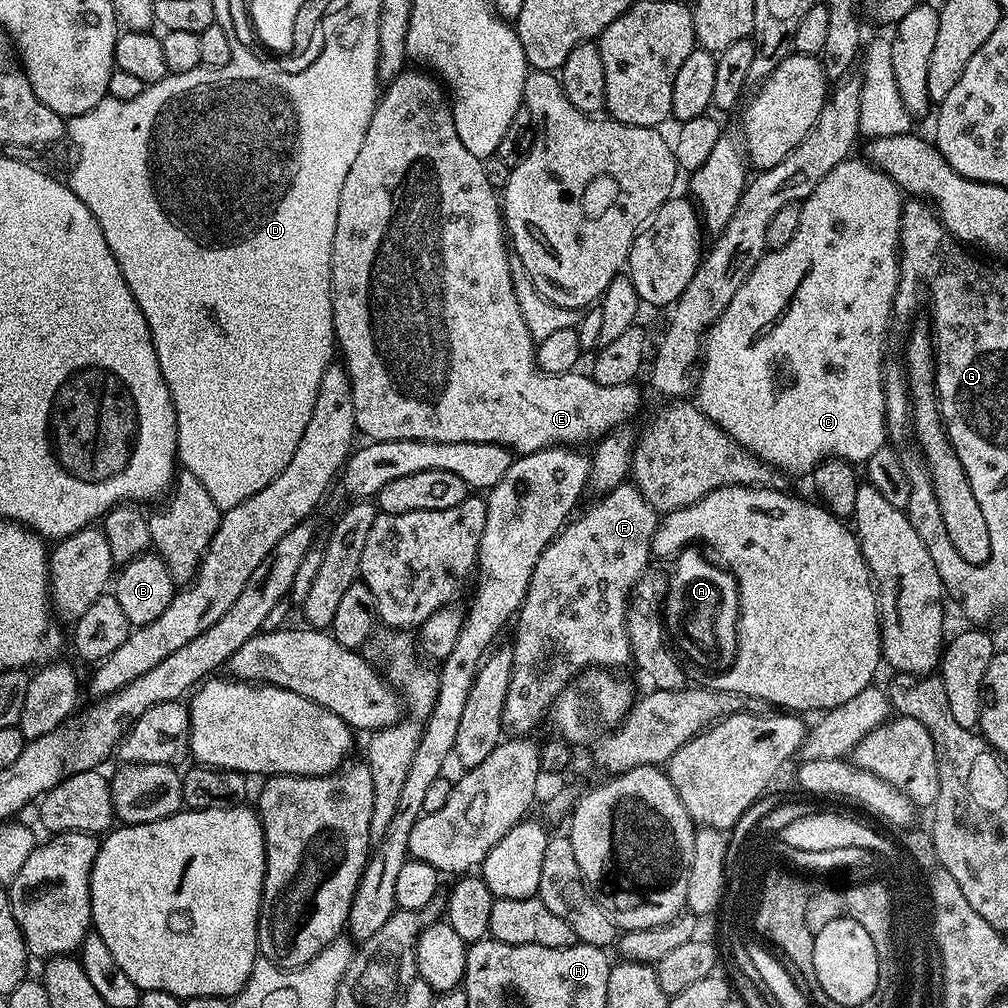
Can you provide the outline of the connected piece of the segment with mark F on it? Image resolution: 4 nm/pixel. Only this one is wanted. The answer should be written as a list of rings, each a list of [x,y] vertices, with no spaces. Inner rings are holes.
[[[625,482],[618,485],[612,492],[605,492],[599,497],[597,504],[592,504],[584,513],[581,511],[575,518],[569,519],[564,525],[559,536],[554,537],[546,550],[542,550],[542,558],[534,566],[534,574],[528,583],[528,593],[524,599],[524,604],[520,607],[518,615],[515,617],[516,624],[516,641],[511,641],[510,647],[513,652],[513,668],[510,674],[510,682],[506,690],[506,698],[502,706],[501,726],[503,731],[512,738],[524,738],[536,728],[536,723],[540,719],[545,719],[549,710],[555,705],[556,700],[560,697],[560,692],[573,678],[580,675],[586,668],[595,668],[597,666],[605,670],[620,670],[625,663],[626,665],[632,659],[632,647],[628,641],[628,597],[633,591],[634,585],[641,576],[644,575],[649,567],[648,560],[652,556],[652,535],[658,523],[658,513],[656,509],[644,501],[640,491],[636,489],[635,484]]]

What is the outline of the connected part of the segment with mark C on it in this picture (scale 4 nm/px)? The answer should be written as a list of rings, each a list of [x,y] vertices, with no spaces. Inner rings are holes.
[[[849,158],[843,160],[800,204],[798,230],[786,246],[765,251],[764,257],[754,266],[754,270],[738,286],[730,306],[706,333],[702,345],[702,363],[698,368],[698,379],[694,384],[694,403],[710,422],[734,438],[758,459],[771,464],[773,469],[784,472],[811,473],[821,460],[836,456],[839,460],[866,462],[874,450],[885,447],[887,437],[886,398],[883,394],[883,368],[886,359],[884,343],[888,340],[888,326],[893,323],[892,303],[899,282],[900,272],[900,219],[903,216],[905,197],[898,185],[867,159]]]

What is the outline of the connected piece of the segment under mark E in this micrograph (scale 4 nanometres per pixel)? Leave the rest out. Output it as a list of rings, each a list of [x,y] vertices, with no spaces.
[[[405,70],[405,71],[402,71],[402,72],[399,72],[399,73],[398,73],[398,74],[397,74],[397,75],[396,75],[396,76],[395,76],[395,78],[393,78],[393,80],[389,80],[389,81],[387,81],[387,84],[386,84],[386,87],[385,87],[385,88],[384,88],[384,89],[383,89],[383,92],[382,92],[382,95],[381,95],[381,96],[380,96],[380,97],[379,97],[379,99],[377,99],[377,101],[376,101],[376,109],[375,109],[375,110],[374,110],[374,114],[373,114],[373,115],[372,115],[372,117],[371,117],[371,118],[370,118],[370,122],[369,122],[369,123],[368,123],[368,129],[367,129],[367,130],[366,130],[366,138],[362,138],[362,147],[361,147],[361,148],[360,148],[360,149],[359,149],[359,150],[358,150],[358,155],[357,155],[357,156],[356,156],[356,157],[355,157],[355,158],[354,158],[354,163],[353,163],[353,164],[352,164],[352,165],[351,165],[351,166],[350,166],[350,170],[349,170],[349,171],[348,171],[348,173],[347,173],[347,174],[346,174],[346,178],[345,178],[345,179],[344,179],[344,181],[343,181],[343,182],[342,182],[342,190],[341,190],[341,191],[340,191],[340,197],[339,197],[339,198],[338,198],[338,222],[337,222],[337,223],[336,223],[336,229],[335,229],[335,230],[334,230],[334,246],[333,246],[333,247],[332,247],[332,325],[333,325],[333,326],[334,326],[334,330],[335,330],[335,331],[336,331],[336,348],[337,348],[337,349],[338,349],[338,352],[339,352],[339,355],[340,355],[340,352],[341,352],[341,354],[342,354],[342,355],[344,355],[344,360],[343,360],[343,359],[342,359],[342,367],[343,367],[343,368],[345,368],[345,369],[346,369],[346,371],[348,371],[348,377],[349,377],[349,378],[350,378],[350,390],[351,390],[351,391],[352,391],[352,393],[353,393],[353,394],[354,394],[354,422],[355,422],[355,423],[356,423],[356,431],[357,431],[357,433],[359,433],[359,435],[360,435],[360,436],[361,436],[361,437],[362,437],[362,436],[363,436],[363,435],[364,435],[364,438],[367,438],[367,439],[368,439],[368,440],[369,440],[369,441],[374,441],[374,440],[433,440],[433,441],[434,441],[434,442],[446,442],[446,443],[447,443],[447,444],[453,444],[453,443],[454,443],[454,442],[478,442],[478,443],[479,443],[479,444],[500,444],[500,445],[501,445],[501,446],[503,446],[503,448],[506,448],[506,449],[509,449],[509,450],[511,450],[511,451],[512,451],[512,452],[513,452],[513,453],[516,453],[516,454],[523,454],[523,453],[526,453],[526,452],[537,452],[537,451],[538,451],[538,450],[542,450],[542,449],[543,449],[543,448],[555,448],[555,447],[557,447],[557,446],[584,446],[584,445],[580,445],[580,444],[584,444],[584,443],[586,443],[586,442],[587,442],[587,440],[589,440],[589,442],[595,442],[595,441],[597,441],[597,440],[599,440],[599,439],[600,439],[600,437],[601,437],[601,436],[604,436],[604,435],[606,435],[606,434],[607,434],[607,432],[610,432],[610,431],[612,431],[612,429],[613,429],[613,428],[619,428],[619,427],[621,427],[621,424],[622,424],[622,422],[628,422],[628,419],[630,419],[630,418],[631,418],[631,416],[632,416],[632,415],[634,415],[634,414],[635,414],[635,412],[636,412],[636,411],[638,411],[638,410],[639,410],[639,408],[640,408],[640,392],[639,392],[639,390],[638,390],[638,389],[636,389],[636,387],[637,387],[637,385],[636,385],[636,384],[635,384],[635,383],[631,383],[631,384],[619,384],[619,385],[618,385],[618,386],[602,386],[602,385],[601,385],[601,384],[600,384],[600,383],[598,383],[598,381],[596,381],[596,380],[593,380],[593,379],[592,379],[592,377],[591,377],[591,375],[588,375],[588,374],[585,374],[585,373],[584,373],[584,376],[583,376],[583,374],[582,374],[582,373],[580,373],[580,370],[573,370],[573,371],[571,371],[571,372],[567,372],[567,373],[566,373],[566,374],[550,374],[550,373],[549,373],[549,372],[544,372],[544,371],[542,371],[542,370],[541,370],[541,368],[540,368],[540,367],[539,367],[539,366],[537,366],[537,364],[536,364],[536,344],[535,344],[535,343],[534,343],[534,341],[533,341],[533,339],[532,339],[532,336],[531,336],[531,334],[530,334],[530,330],[528,330],[528,329],[527,329],[527,326],[526,326],[526,322],[524,322],[524,321],[523,321],[523,318],[522,318],[522,312],[520,312],[520,310],[519,310],[519,306],[518,306],[518,298],[516,298],[516,297],[515,297],[515,282],[514,282],[514,280],[513,280],[513,276],[512,276],[512,272],[511,272],[511,264],[510,264],[510,261],[509,261],[509,259],[510,259],[510,250],[509,250],[509,247],[508,247],[508,246],[507,246],[507,245],[506,245],[506,229],[505,229],[505,226],[504,226],[504,217],[503,217],[503,215],[502,215],[502,204],[501,204],[501,201],[500,201],[500,200],[499,200],[499,199],[498,199],[498,192],[497,192],[497,189],[494,189],[494,188],[492,188],[492,187],[491,187],[491,186],[490,186],[490,183],[489,183],[489,179],[487,179],[487,178],[486,178],[486,173],[485,173],[485,171],[484,171],[484,169],[483,169],[483,164],[484,164],[484,161],[482,161],[482,160],[479,160],[479,159],[478,159],[478,158],[477,158],[477,157],[476,157],[476,156],[475,156],[475,155],[474,155],[474,154],[470,154],[470,150],[466,150],[466,146],[462,146],[462,138],[458,138],[458,130],[457,130],[457,129],[456,129],[456,127],[455,127],[455,126],[454,126],[454,118],[453,118],[453,117],[452,117],[452,105],[451,105],[451,103],[450,103],[450,100],[449,100],[449,97],[448,97],[448,96],[447,96],[447,95],[446,95],[446,92],[445,92],[445,89],[444,89],[444,88],[443,88],[443,87],[442,87],[442,84],[441,84],[441,81],[440,81],[440,80],[439,80],[439,79],[437,79],[437,77],[436,77],[436,76],[435,76],[435,75],[432,75],[432,74],[429,74],[429,73],[428,73],[428,72],[427,72],[427,71],[424,71],[424,70],[416,70],[416,71],[420,71],[420,72],[411,72],[411,70]]]

